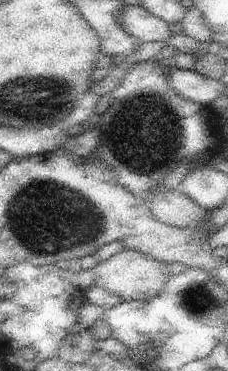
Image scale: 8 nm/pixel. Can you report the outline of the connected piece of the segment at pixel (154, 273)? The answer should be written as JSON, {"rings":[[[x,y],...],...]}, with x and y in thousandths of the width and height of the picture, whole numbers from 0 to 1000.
{"rings":[[[548,668],[482,698],[430,706],[408,725],[417,736],[412,768],[522,795],[544,814],[662,809],[706,790],[759,744],[728,714],[728,706],[693,704],[636,682]]]}

